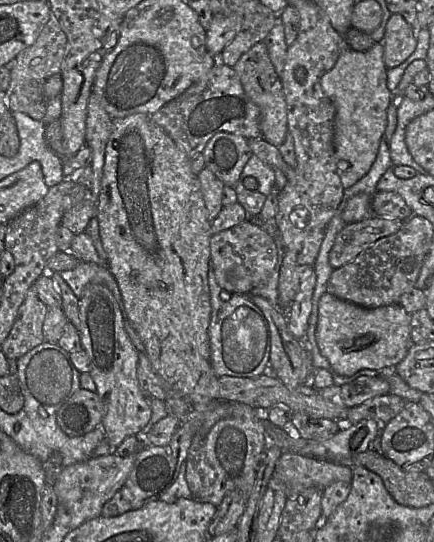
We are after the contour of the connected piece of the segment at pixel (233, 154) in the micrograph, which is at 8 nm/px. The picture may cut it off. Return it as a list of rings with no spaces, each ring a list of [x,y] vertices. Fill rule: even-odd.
[[[229,132],[216,133],[202,153],[205,167],[224,186],[231,188],[238,183],[244,166],[253,155],[245,137]]]

